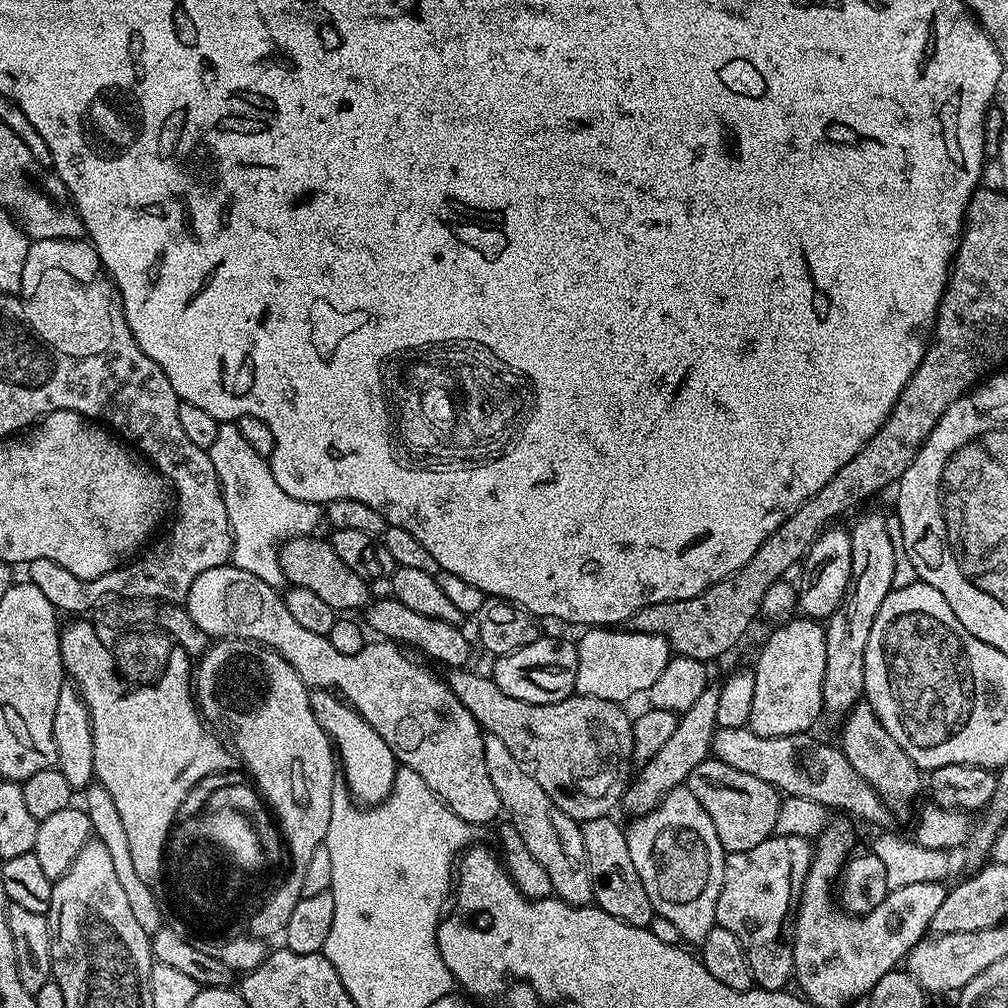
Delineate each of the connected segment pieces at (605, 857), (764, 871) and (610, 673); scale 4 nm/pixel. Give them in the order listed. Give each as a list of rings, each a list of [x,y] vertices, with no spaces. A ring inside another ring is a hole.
[[[606,815],[580,824],[582,846],[586,846],[586,862],[590,866],[592,899],[595,907],[606,914],[635,928],[647,928],[654,920],[650,894],[646,894],[646,886],[642,886],[642,878],[638,878],[638,870],[630,858],[625,829],[619,828],[612,819],[611,815]]]
[[[771,835],[758,842],[754,850],[729,852],[724,857],[722,890],[718,894],[716,922],[730,930],[742,942],[746,962],[750,962],[752,983],[767,992],[783,992],[794,980],[794,946],[792,931],[796,928],[796,912],[800,909],[800,895],[806,882],[806,874],[812,865],[813,845],[802,836]]]
[[[592,626],[588,632],[576,644],[578,654],[578,678],[576,679],[576,692],[590,698],[602,698],[603,700],[615,700],[625,702],[631,696],[643,697],[658,682],[662,670],[666,670],[670,659],[668,643],[661,636],[654,634],[642,634],[631,630],[617,630],[612,626]]]

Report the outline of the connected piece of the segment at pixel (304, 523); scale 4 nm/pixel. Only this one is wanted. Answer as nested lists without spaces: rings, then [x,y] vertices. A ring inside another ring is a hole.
[[[236,422],[219,425],[217,437],[207,454],[210,462],[214,462],[214,474],[218,474],[222,498],[226,502],[226,518],[230,518],[231,563],[242,570],[250,570],[254,578],[262,578],[271,588],[283,589],[286,581],[280,569],[280,545],[293,536],[315,533],[320,520],[322,524],[321,505],[290,498],[290,494],[274,482],[271,463],[246,442]]]

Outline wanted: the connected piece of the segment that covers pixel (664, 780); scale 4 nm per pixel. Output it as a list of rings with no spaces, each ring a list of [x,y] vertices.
[[[710,686],[702,690],[702,695],[690,706],[690,710],[679,713],[680,721],[670,734],[670,739],[662,745],[662,750],[650,758],[639,769],[640,773],[635,773],[634,779],[629,783],[624,792],[622,808],[629,812],[629,817],[644,816],[650,810],[654,810],[666,798],[670,790],[681,787],[687,781],[689,774],[704,760],[709,759],[712,751],[712,736],[716,733],[716,719],[718,718],[718,694],[719,687]]]

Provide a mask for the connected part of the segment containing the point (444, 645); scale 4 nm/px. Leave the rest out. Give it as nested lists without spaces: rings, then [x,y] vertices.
[[[391,598],[375,600],[373,599],[367,605],[363,613],[365,616],[362,617],[369,633],[377,632],[380,635],[377,637],[407,646],[409,649],[417,648],[422,655],[429,656],[430,659],[437,660],[440,664],[445,664],[445,669],[448,670],[463,668],[469,663],[467,660],[472,656],[472,648],[468,645],[467,638],[464,637],[463,627],[450,622],[438,622],[438,618],[426,618],[426,614],[418,614],[415,610],[402,606],[402,602]]]

